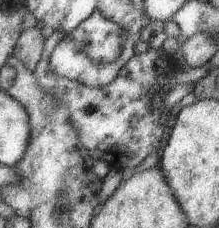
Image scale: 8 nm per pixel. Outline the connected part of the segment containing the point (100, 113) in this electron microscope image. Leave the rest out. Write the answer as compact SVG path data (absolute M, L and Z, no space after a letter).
M54 31L53 34L46 39L44 50L42 52L40 62L33 71L36 76L38 86L42 86L42 90L50 92L50 96L58 102L62 102L62 106L70 112L70 126L74 126L78 140L82 142L82 146L88 150L88 154L94 158L95 161L105 161L108 166L119 168L120 158L132 154L138 156L138 160L143 162L150 154L159 154L162 152L162 138L166 134L166 124L168 124L169 111L159 104L155 104L151 109L149 106L149 90L154 86L158 88L160 80L166 80L166 74L160 75L156 72L156 59L158 54L154 48L151 48L142 54L132 56L131 60L126 62L126 65L120 70L118 76L114 78L114 82L102 87L90 87L78 80L71 80L67 77L60 77L54 74L49 66L50 56L54 48L66 38L64 32Z

